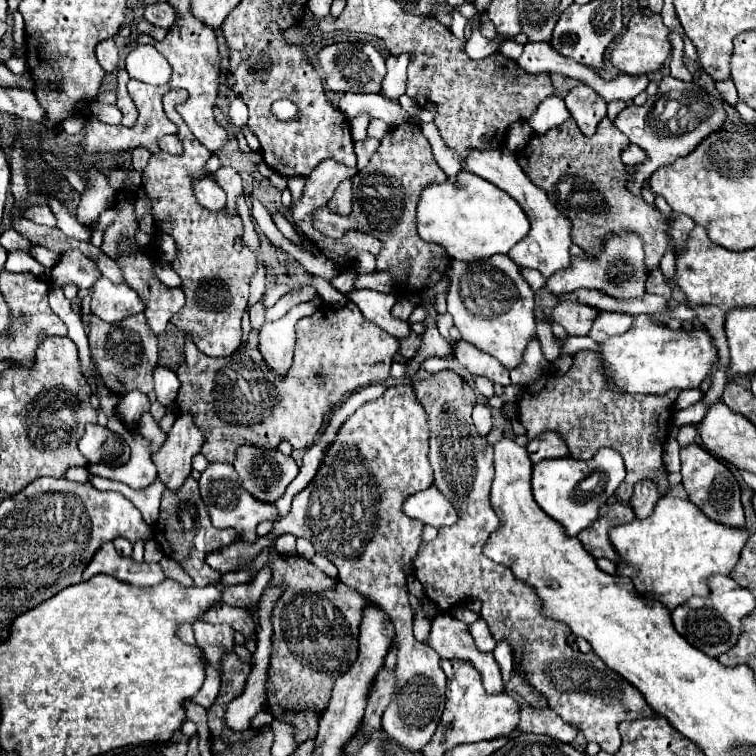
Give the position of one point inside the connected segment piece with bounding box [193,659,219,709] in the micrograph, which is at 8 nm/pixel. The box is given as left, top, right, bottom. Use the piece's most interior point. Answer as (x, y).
(205, 697)

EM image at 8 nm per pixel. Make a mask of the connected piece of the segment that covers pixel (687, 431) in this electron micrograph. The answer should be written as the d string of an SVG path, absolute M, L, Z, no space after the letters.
M685 425L685 427L679 431L677 441L679 441L681 447L687 447L689 443L695 443L695 441L697 441L697 433L695 433L693 425Z

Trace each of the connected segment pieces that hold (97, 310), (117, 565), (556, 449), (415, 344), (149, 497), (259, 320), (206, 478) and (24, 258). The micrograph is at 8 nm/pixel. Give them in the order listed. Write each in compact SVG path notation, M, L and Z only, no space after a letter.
M101 277L93 285L91 313L107 323L117 323L129 315L145 311L141 297L127 283L113 283Z
M103 543L97 553L93 555L91 563L83 571L82 578L87 581L93 575L111 575L123 583L137 585L137 587L151 587L165 581L165 573L161 571L159 563L135 563L131 557L121 557L113 543Z
M545 431L543 435L531 439L527 443L527 451L533 463L539 463L541 459L553 459L553 457L567 457L569 449L559 433Z
M411 331L411 335L407 339L399 341L399 355L409 361L409 359L413 359L413 355L417 355L419 347L421 347L421 335Z
M95 475L89 477L89 483L93 483L93 487L99 487L101 491L107 491L109 489L109 491L123 493L141 511L145 522L151 527L155 525L159 517L161 497L166 489L159 478L142 490L129 489L124 483L109 481L109 479L95 477Z
M257 303L257 305L251 309L251 313L249 313L249 317L251 317L251 329L255 329L255 331L261 329L261 325L263 325L263 315L265 315L265 307L263 307L263 303Z
M227 463L209 465L203 471L199 485L201 485L201 497L209 509L211 523L217 529L225 529L225 527L237 529L239 533L243 533L243 541L249 541L249 543L255 541L255 527L261 521L277 521L279 519L279 511L273 503L261 503L259 499L253 499L253 495L249 495L249 491L245 491L245 487L241 487L239 475L233 469L233 465L227 465Z
M11 251L9 257L7 257L7 263L5 263L5 271L11 271L11 273L19 273L19 271L29 271L29 273L35 273L43 279L49 279L49 269L45 269L43 265L39 265L29 253L25 251Z

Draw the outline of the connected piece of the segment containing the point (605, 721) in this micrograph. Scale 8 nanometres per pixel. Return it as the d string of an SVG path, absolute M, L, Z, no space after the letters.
M453 371L435 373L431 379L423 379L415 383L413 389L417 393L419 403L425 407L425 413L429 419L429 463L435 473L433 485L453 503L453 507L459 513L459 521L451 527L441 527L439 535L431 543L421 543L421 551L417 553L417 559L413 559L413 573L421 581L427 599L439 611L443 611L443 605L455 607L455 605L463 605L469 599L479 599L483 603L481 617L487 621L493 639L497 643L507 641L511 645L515 671L519 671L521 667L521 671L525 673L525 679L543 697L547 697L549 707L557 711L567 723L575 725L585 735L587 741L599 743L605 753L617 753L621 745L617 725L627 719L633 721L639 717L653 715L653 709L647 705L645 697L621 675L609 671L595 653L573 651L565 641L565 625L541 615L541 603L535 595L535 589L529 587L527 583L517 581L507 567L493 563L481 553L491 531L499 527L499 519L489 505L489 489L493 481L493 447L487 443L485 437L477 433L471 421L471 411L477 403L475 391Z

